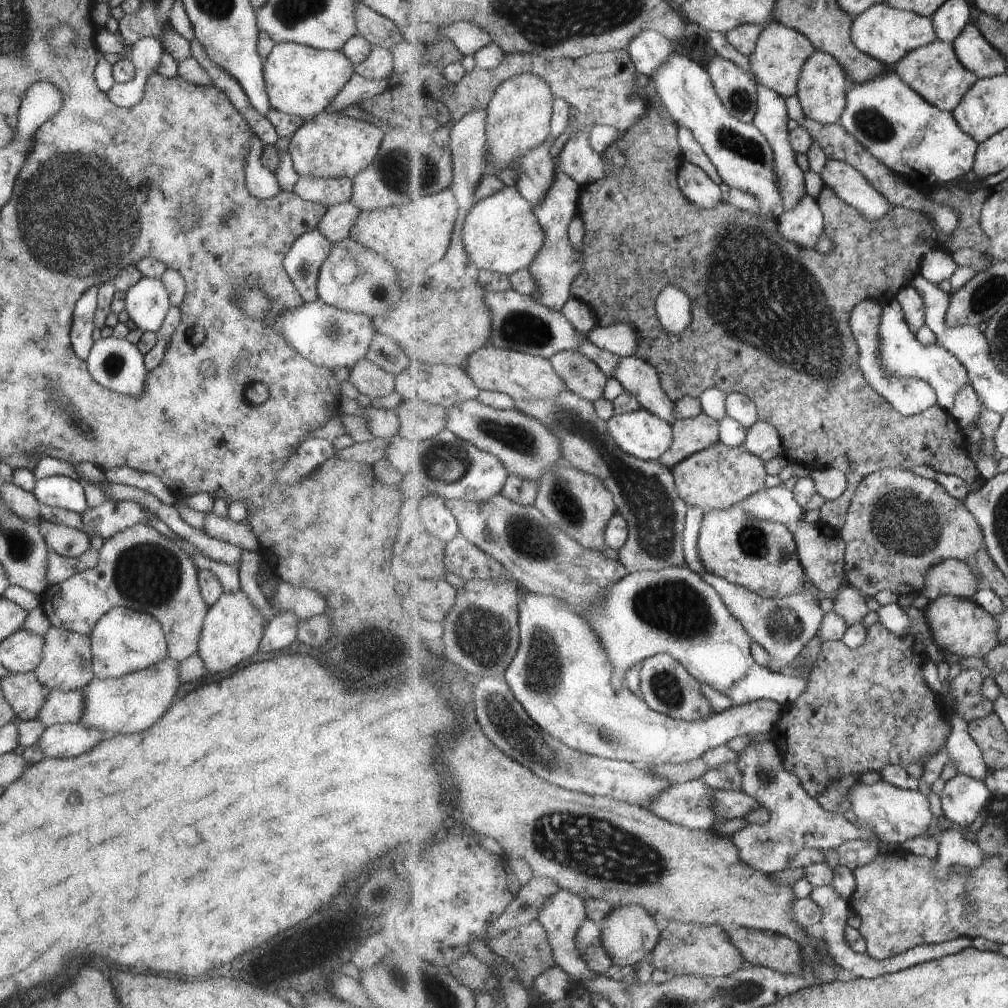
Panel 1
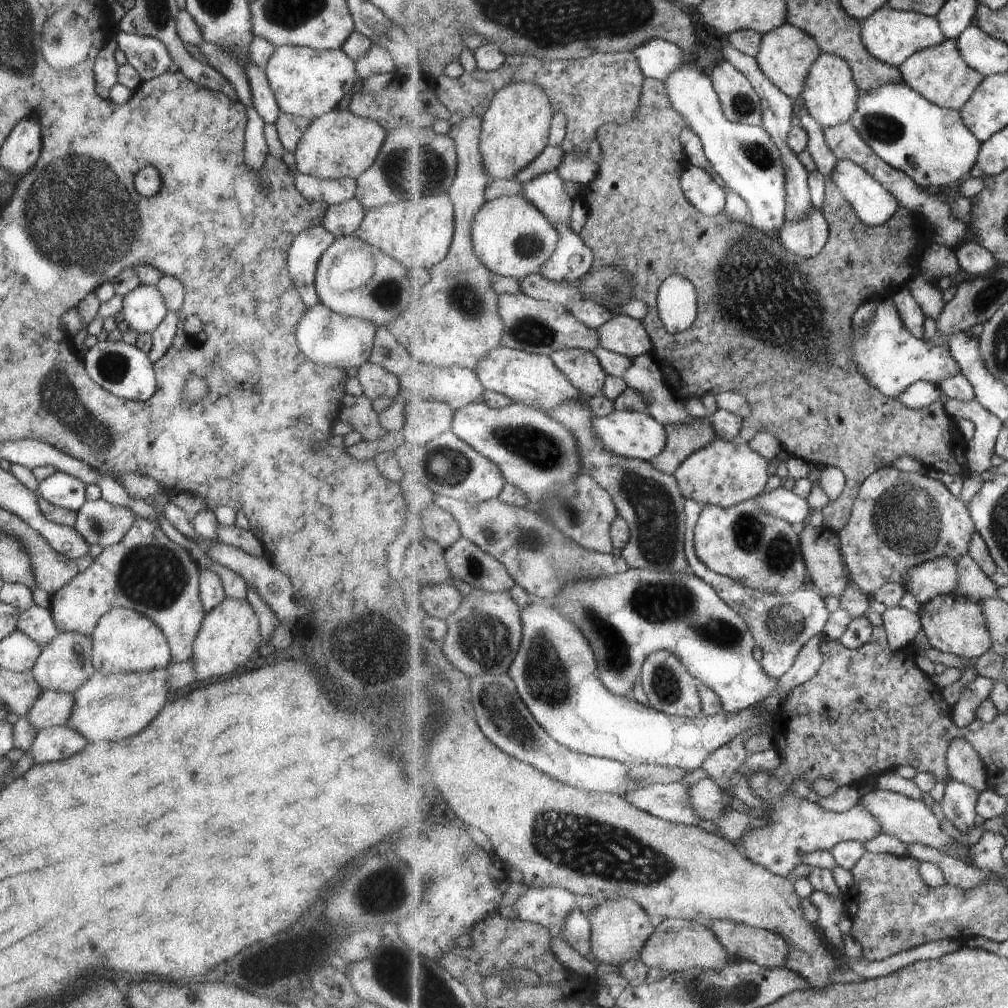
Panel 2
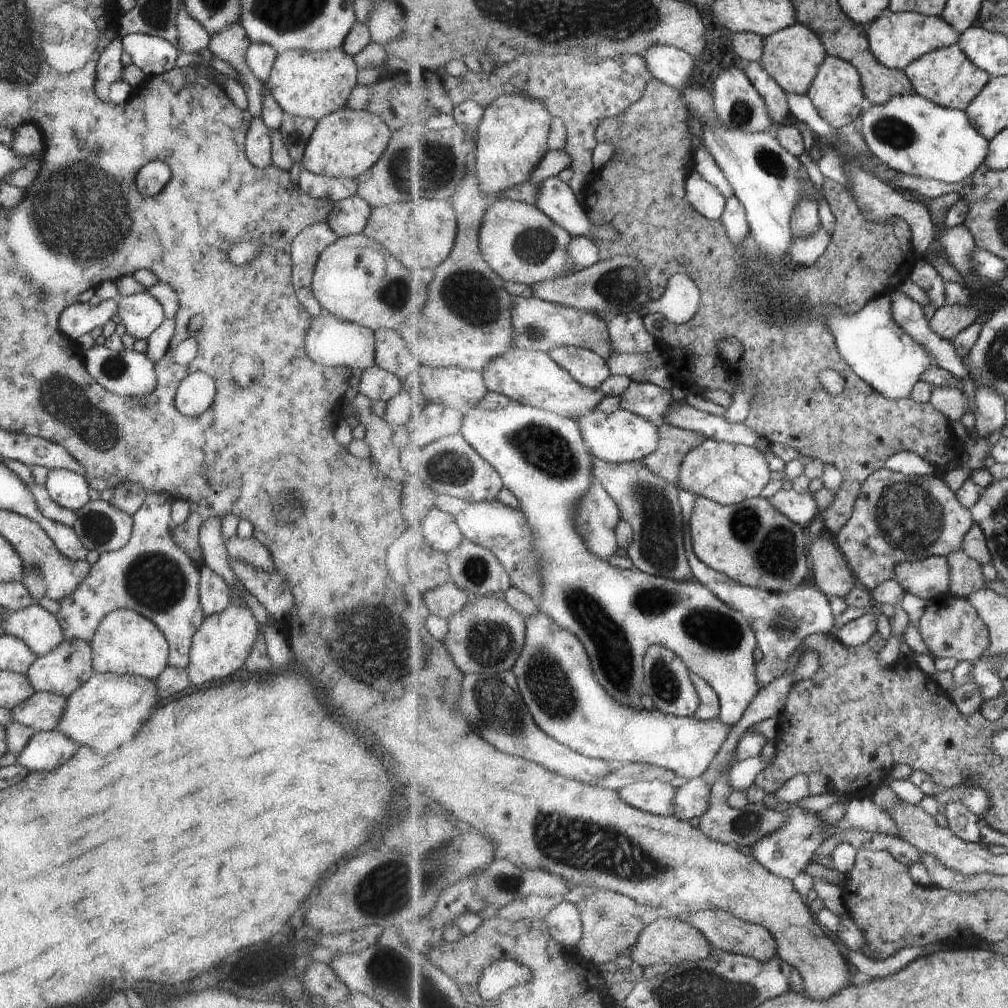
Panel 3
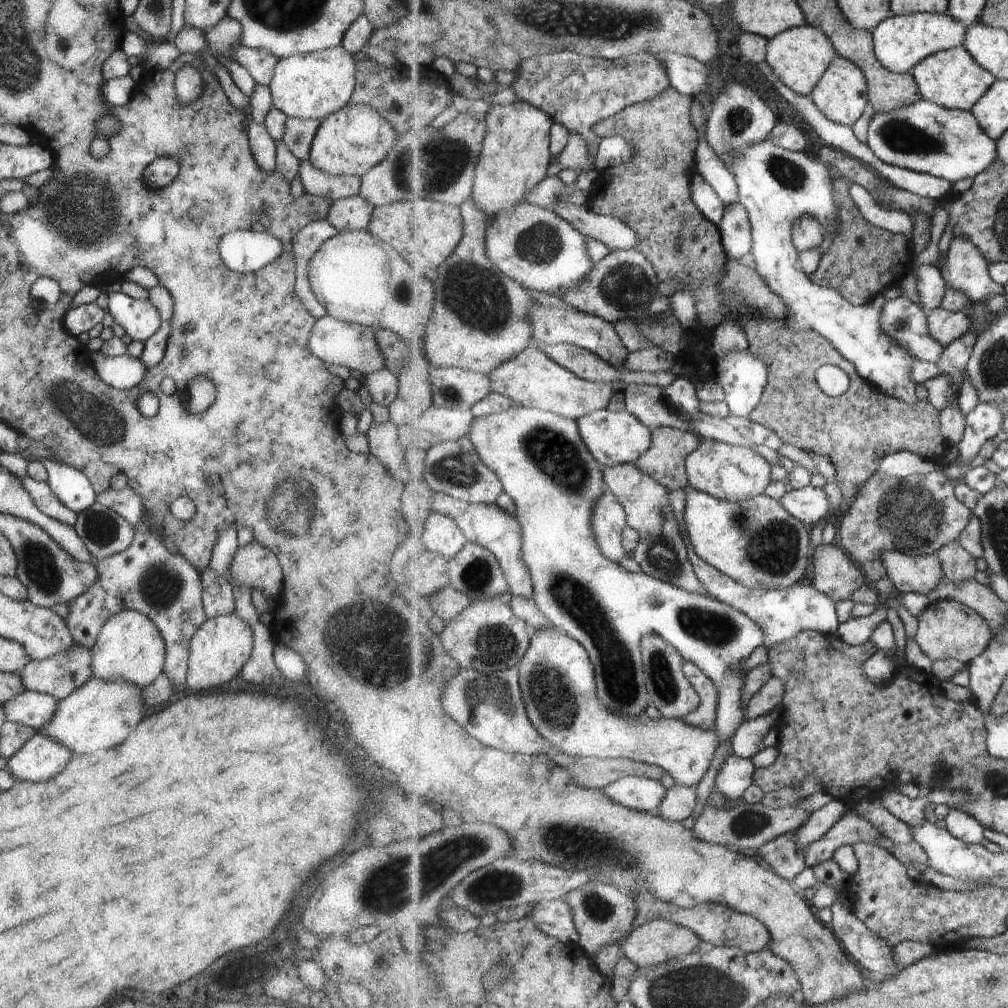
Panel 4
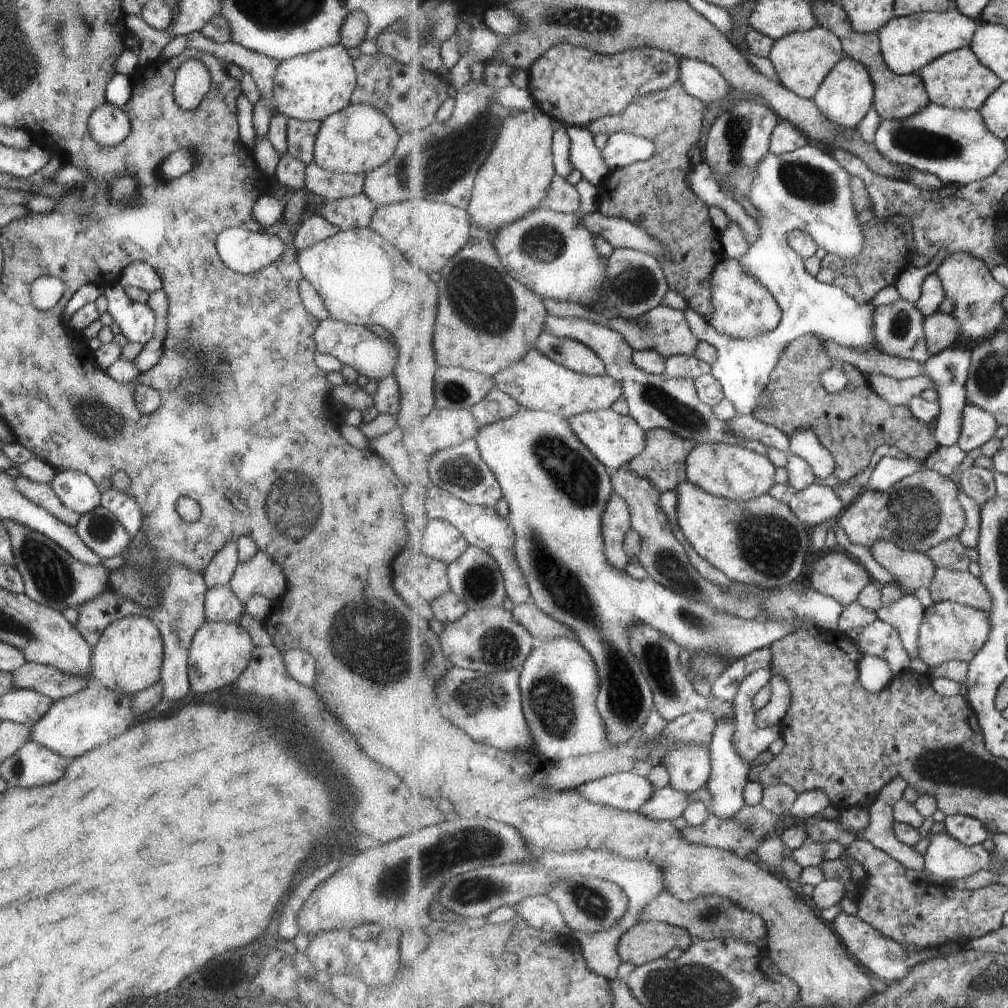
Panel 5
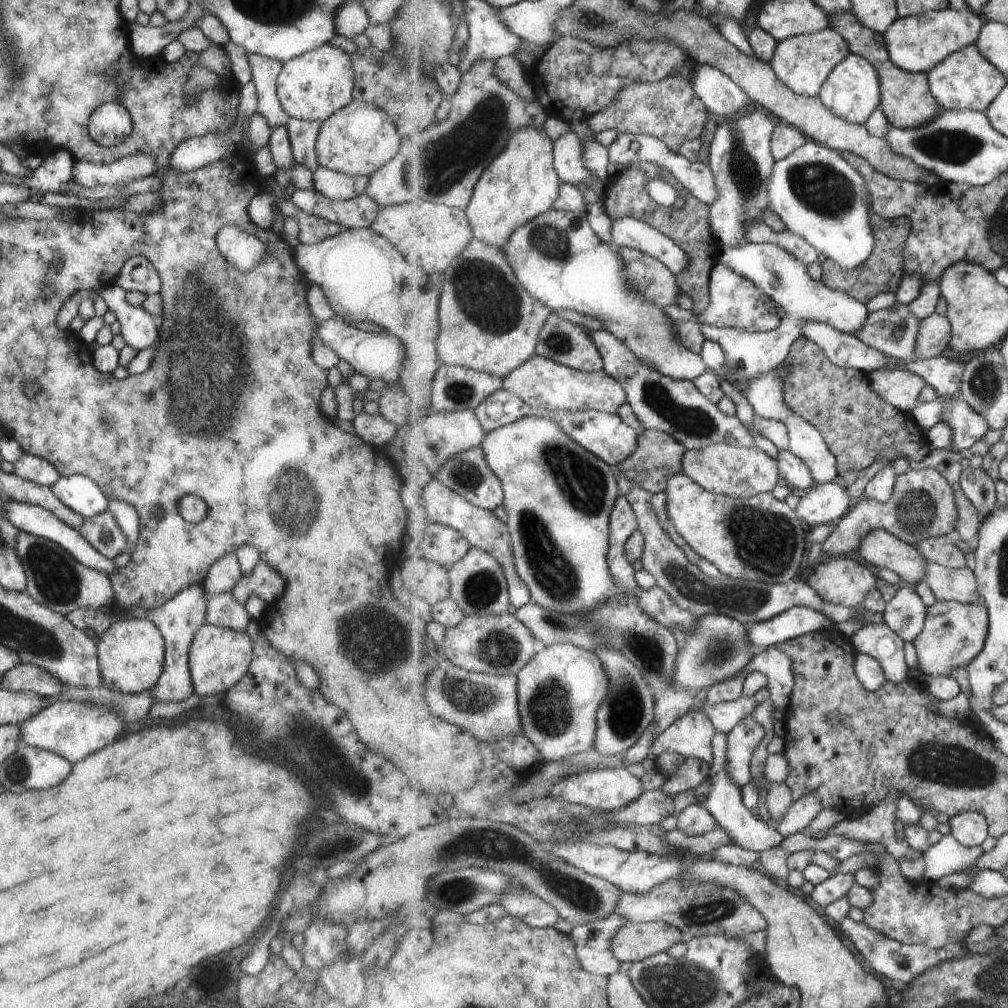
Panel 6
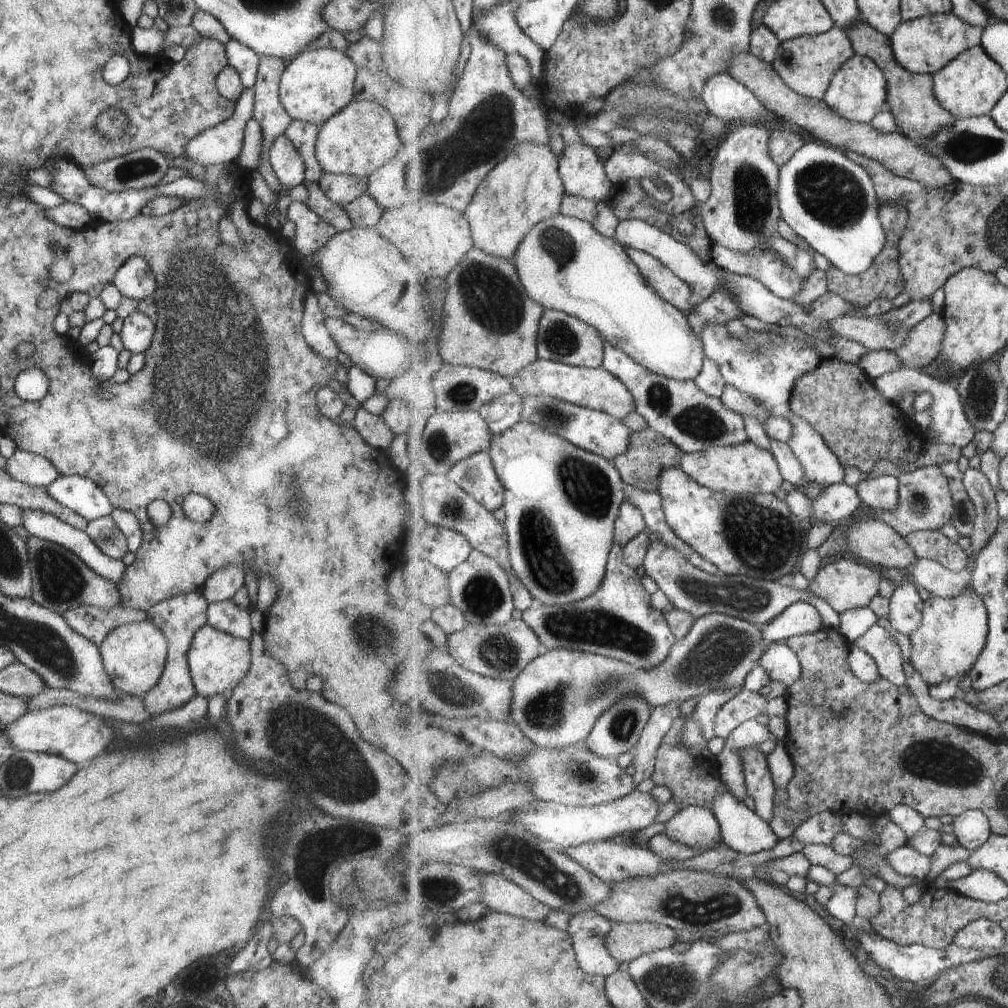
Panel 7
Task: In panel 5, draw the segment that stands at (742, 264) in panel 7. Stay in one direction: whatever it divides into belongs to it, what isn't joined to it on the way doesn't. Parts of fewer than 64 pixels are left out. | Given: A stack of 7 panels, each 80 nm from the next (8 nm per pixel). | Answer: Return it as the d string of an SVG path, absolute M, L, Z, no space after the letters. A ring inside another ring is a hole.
M808 145L780 155L769 151L764 162L760 164L760 168L756 170L756 177L753 177L749 194L745 194L747 200L758 212L755 222L758 222L760 233L752 237L751 248L739 261L749 274L752 274L767 290L771 291L771 294L781 305L783 318L779 326L774 331L752 339L736 339L719 333L707 318L701 316L688 304L682 310L692 333L700 342L708 342L717 348L718 359L715 364L712 364L711 373L719 380L724 388L726 398L735 405L739 415L754 414L758 408L759 396L766 390L771 373L775 370L785 347L802 336L814 334L822 339L835 341L845 348L859 350L861 353L877 348L873 332L874 318L877 307L879 307L877 303L866 305L857 302L857 299L851 297L846 290L821 282L820 278L814 277L808 271L808 266L805 266L806 258L803 258L797 250L793 250L789 244L789 233L799 229L807 231L817 241L817 244L828 253L835 253L844 259L851 260L861 256L864 252L867 235L864 234L863 223L860 222L859 212L857 212L853 200L852 188L854 184L855 178L848 173L844 166L841 166L841 163L830 151L823 152L815 146Z

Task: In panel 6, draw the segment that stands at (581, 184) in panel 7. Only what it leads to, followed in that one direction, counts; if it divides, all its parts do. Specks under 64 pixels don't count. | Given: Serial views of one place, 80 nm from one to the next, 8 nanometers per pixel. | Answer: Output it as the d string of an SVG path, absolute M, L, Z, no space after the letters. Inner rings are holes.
M572 131L561 134L554 140L554 159L556 171L560 174L563 183L571 183L577 188L581 183L591 185L600 198L603 197L607 183L596 179L583 164L582 140Z

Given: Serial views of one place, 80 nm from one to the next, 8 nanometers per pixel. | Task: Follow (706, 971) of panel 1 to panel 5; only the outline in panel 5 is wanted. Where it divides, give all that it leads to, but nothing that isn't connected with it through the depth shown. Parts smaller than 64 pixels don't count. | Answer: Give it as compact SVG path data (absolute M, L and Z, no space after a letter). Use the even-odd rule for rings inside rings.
M639 921L619 941L621 958L640 967L665 958L671 950L689 950L694 943L692 934L684 928L661 921Z

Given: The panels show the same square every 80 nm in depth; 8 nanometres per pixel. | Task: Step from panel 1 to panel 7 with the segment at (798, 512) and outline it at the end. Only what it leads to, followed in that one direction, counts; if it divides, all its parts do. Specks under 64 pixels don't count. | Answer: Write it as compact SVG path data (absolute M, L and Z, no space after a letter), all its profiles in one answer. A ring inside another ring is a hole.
M845 483L823 487L820 496L813 501L812 524L847 521L847 518L853 518L859 507L863 508L864 504L856 487L847 486Z

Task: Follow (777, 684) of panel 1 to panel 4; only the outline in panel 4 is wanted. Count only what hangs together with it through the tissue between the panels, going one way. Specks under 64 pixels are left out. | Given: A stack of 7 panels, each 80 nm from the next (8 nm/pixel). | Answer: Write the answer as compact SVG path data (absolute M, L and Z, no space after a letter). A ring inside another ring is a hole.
M513 404L509 410L493 413L484 417L475 417L472 422L468 436L473 442L484 460L485 464L489 465L499 476L504 486L504 492L510 496L516 506L515 514L520 520L522 531L524 532L524 561L532 574L534 582L536 603L543 611L543 614L550 620L553 626L560 631L564 631L569 636L577 639L585 650L588 650L589 656L592 658L594 669L596 670L596 681L598 686L598 695L601 702L605 703L615 714L625 716L639 716L641 712L646 712L646 708L651 704L648 696L648 688L646 683L646 674L644 673L644 662L642 657L642 641L647 635L662 636L669 644L672 644L679 652L685 661L700 668L713 682L718 690L718 719L715 730L720 736L720 744L724 744L724 740L730 739L735 730L743 724L745 720L744 714L744 687L746 686L746 672L744 667L748 662L748 658L764 644L764 631L752 618L743 614L741 611L735 610L732 606L721 602L719 599L711 595L704 595L688 591L671 583L662 581L661 579L652 577L645 571L640 573L629 572L619 563L614 563L612 560L605 558L597 544L593 529L592 529L592 508L596 504L596 500L606 491L607 486L604 481L602 465L592 455L589 447L584 443L584 438L580 433L580 426L575 419L565 418L564 416L555 414L551 411L541 410L538 408L524 407Z

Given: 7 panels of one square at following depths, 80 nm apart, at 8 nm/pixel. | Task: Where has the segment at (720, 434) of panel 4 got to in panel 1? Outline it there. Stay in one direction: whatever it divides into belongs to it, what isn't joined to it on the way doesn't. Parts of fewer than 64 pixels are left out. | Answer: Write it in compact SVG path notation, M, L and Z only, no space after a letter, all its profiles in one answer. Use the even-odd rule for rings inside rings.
M637 355L620 357L614 376L624 389L641 403L643 409L674 423L675 403L668 397L661 384L658 370Z

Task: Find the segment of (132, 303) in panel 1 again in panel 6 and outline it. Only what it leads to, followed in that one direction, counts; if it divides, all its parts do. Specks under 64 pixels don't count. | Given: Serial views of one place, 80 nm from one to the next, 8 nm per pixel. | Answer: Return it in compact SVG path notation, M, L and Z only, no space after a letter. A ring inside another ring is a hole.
M114 282L98 291L108 310L120 325L119 334L129 348L141 350L148 347L158 336L158 320L141 306L126 301L126 292Z

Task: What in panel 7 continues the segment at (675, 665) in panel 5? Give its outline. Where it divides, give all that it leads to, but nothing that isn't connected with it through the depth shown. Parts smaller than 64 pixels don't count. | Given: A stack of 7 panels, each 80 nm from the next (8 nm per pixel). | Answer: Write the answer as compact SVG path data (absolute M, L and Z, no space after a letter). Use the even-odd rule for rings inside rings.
M625 500L620 508L620 516L615 520L615 530L613 530L613 546L609 550L607 566L605 566L605 578L601 588L588 599L571 603L562 607L554 607L537 603L536 606L528 608L522 613L523 620L529 623L529 626L537 633L542 640L544 649L566 648L567 650L576 650L581 652L595 653L607 658L617 659L624 663L645 668L648 672L663 664L673 646L679 641L673 634L669 626L666 615L653 606L652 595L644 587L642 578L635 572L635 569L626 567L623 559L623 547L645 532L648 524L645 522L644 514L631 501ZM743 689L719 710L715 718L715 734L727 740L738 726L757 718L759 714L786 718L787 711L788 704L785 695L767 699L760 692ZM669 702L667 706L657 706L652 710L652 718L645 726L634 754L634 781L636 786L652 778L656 770L657 753L664 738L677 718L681 717L681 702Z

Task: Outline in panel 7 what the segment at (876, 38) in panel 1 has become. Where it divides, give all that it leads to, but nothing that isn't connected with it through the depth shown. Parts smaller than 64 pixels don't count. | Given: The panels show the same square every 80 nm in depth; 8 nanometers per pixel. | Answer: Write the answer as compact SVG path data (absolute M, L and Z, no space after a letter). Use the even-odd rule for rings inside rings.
M954 11L947 14L932 14L915 20L903 21L896 30L892 39L892 50L896 55L896 61L907 70L915 74L934 75L941 72L945 66L949 66L955 58L971 50L976 46L982 46L984 28L971 26L965 19L959 18Z

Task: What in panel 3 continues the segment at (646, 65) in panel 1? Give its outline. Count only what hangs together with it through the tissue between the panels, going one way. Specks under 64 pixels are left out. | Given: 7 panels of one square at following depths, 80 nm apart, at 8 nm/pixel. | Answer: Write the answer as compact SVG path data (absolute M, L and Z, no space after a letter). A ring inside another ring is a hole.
M655 45L643 57L655 79L677 90L693 84L695 60L688 52L674 46Z

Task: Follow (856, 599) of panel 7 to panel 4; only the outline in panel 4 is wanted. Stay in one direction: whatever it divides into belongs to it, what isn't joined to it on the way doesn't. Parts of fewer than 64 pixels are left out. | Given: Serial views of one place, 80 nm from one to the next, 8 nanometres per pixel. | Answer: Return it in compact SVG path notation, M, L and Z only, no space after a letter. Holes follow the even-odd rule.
M831 543L821 544L814 549L813 568L812 584L818 591L829 595L834 602L851 599L857 589L869 583L863 570L857 568L843 550L839 550Z

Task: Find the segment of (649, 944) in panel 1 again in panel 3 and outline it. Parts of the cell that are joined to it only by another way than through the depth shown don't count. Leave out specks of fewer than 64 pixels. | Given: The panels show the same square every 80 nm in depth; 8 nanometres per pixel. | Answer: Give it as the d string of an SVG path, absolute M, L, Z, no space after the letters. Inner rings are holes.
M598 891L585 894L581 907L582 923L584 924L583 940L577 950L589 964L595 968L598 965L614 961L621 956L627 956L645 926L641 922L643 908L627 895L613 891Z

